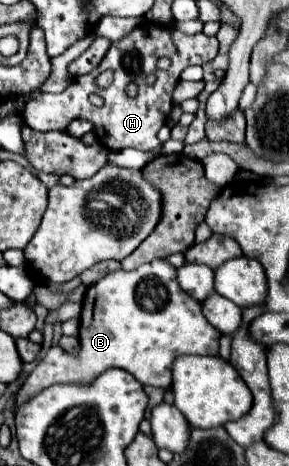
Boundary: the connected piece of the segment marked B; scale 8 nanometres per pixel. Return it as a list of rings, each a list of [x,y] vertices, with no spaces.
[[[156,259],[156,261],[140,265],[134,271],[120,269],[120,271],[108,273],[104,279],[100,279],[98,283],[94,283],[86,289],[86,295],[82,301],[78,339],[80,339],[78,355],[70,355],[70,353],[62,351],[58,345],[46,353],[46,357],[36,365],[36,369],[30,373],[30,377],[22,385],[16,405],[22,405],[24,401],[28,401],[28,397],[34,397],[36,393],[40,393],[40,389],[46,389],[54,383],[90,385],[102,371],[106,371],[110,367],[128,371],[142,385],[166,389],[172,383],[174,357],[178,357],[178,355],[218,355],[220,333],[202,315],[202,305],[180,289],[180,285],[176,281],[176,267],[172,267],[164,259]]]

